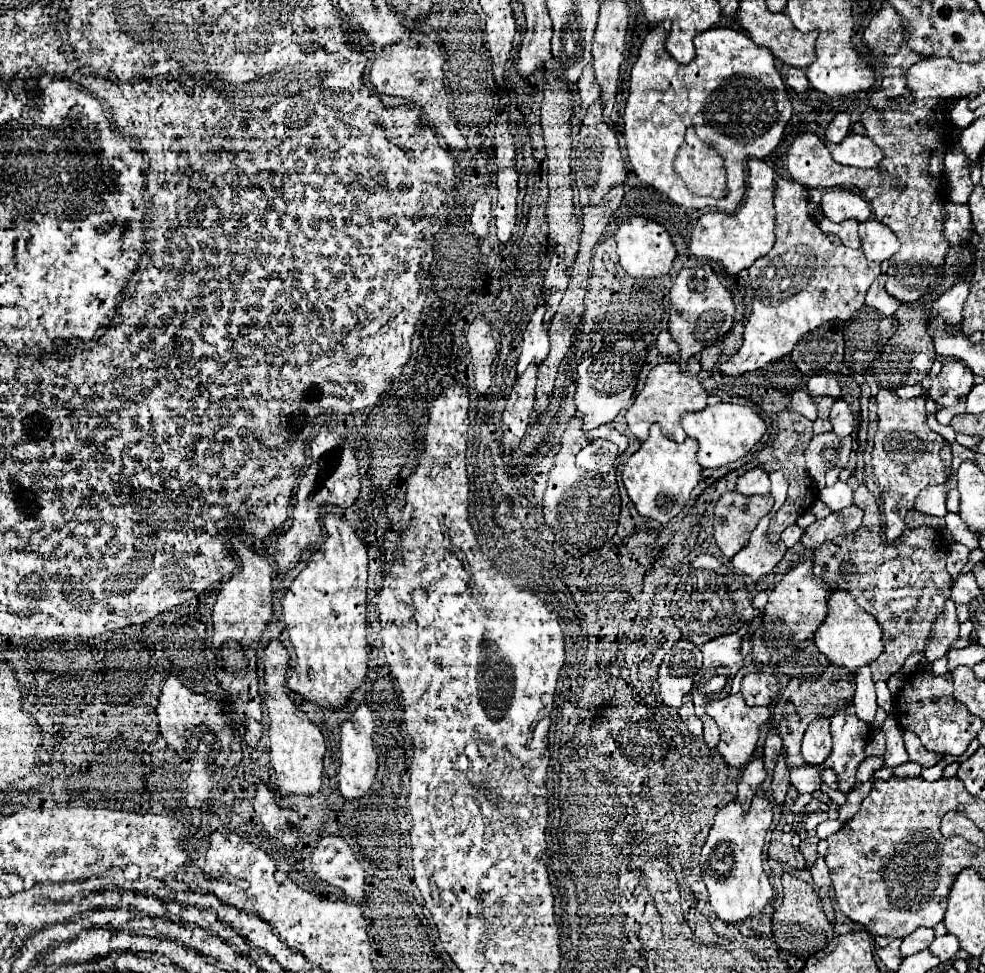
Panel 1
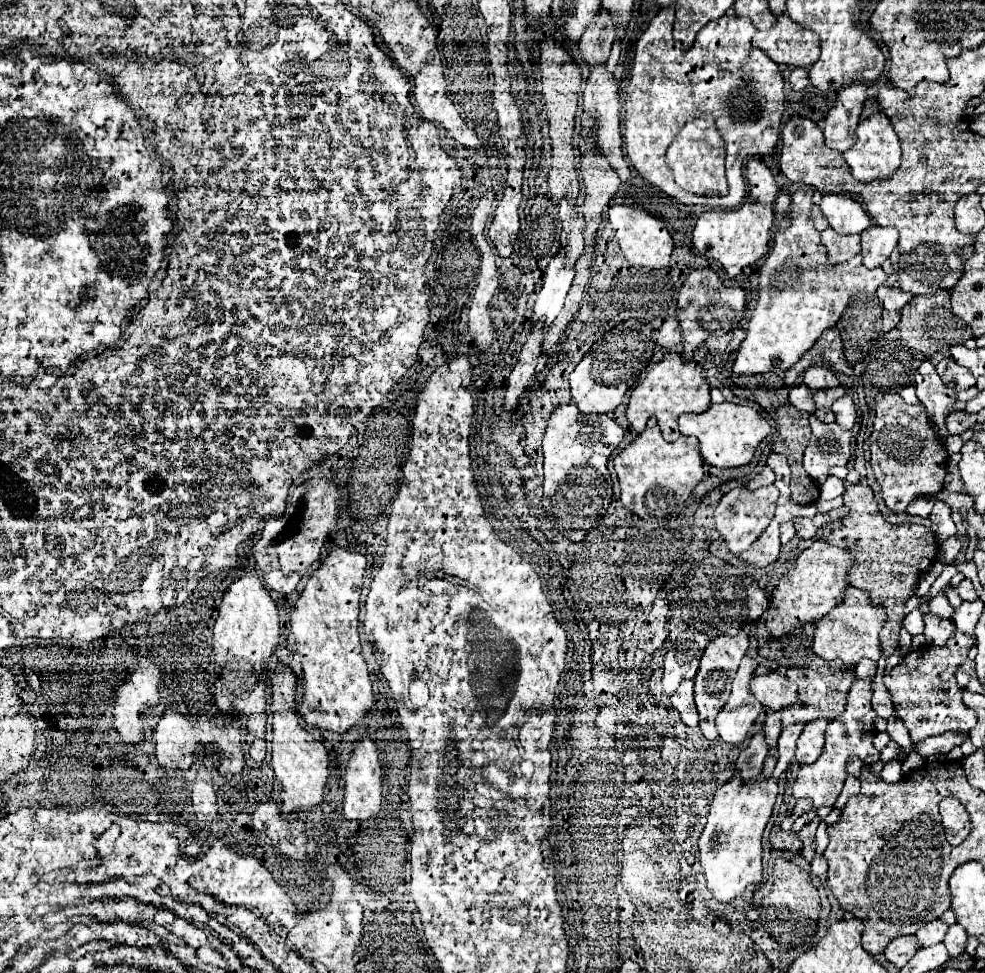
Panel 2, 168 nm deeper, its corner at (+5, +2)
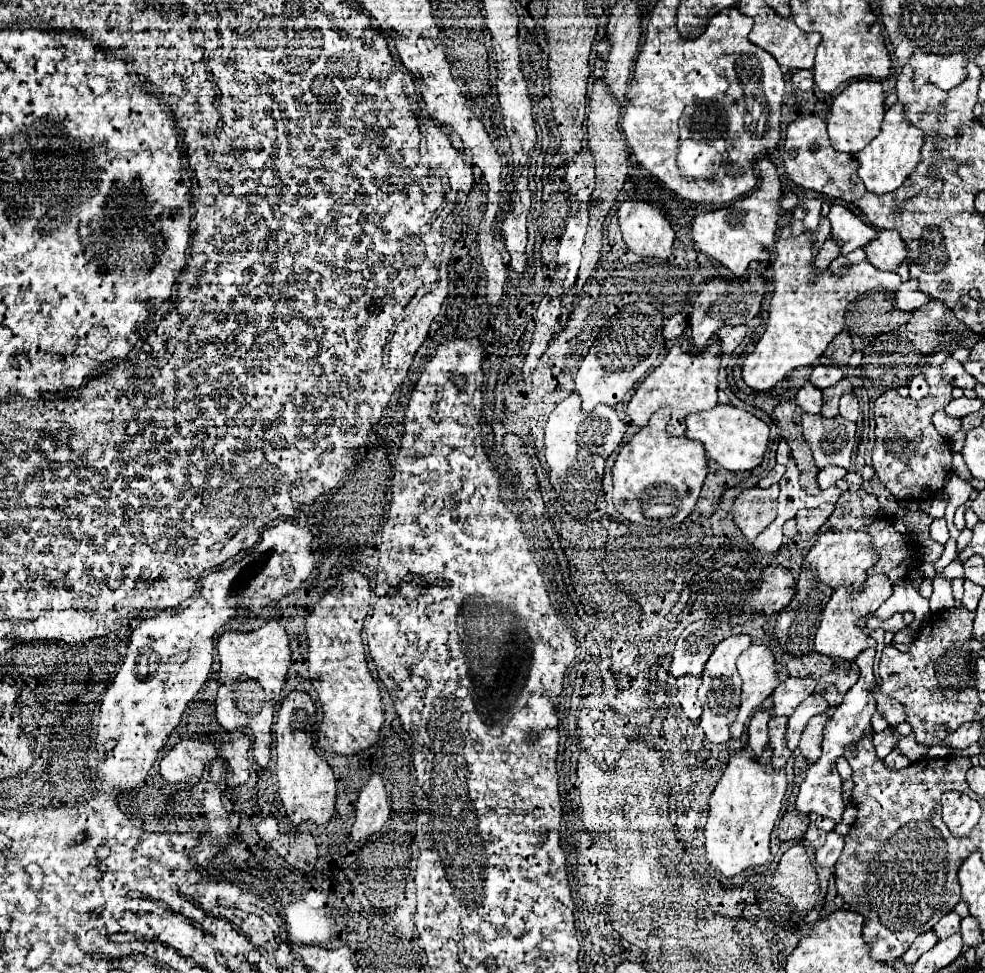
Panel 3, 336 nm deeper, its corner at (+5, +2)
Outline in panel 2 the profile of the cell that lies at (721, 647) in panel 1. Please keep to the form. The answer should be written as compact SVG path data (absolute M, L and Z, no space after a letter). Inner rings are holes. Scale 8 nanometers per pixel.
M740 631L736 637L720 635L706 647L700 669L696 675L696 699L706 699L706 695L718 695L726 699L730 695L730 685L738 669L738 661L746 655L748 635Z

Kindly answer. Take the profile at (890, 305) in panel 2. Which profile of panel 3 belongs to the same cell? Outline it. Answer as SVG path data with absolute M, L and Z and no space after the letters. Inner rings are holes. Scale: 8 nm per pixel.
M914 279L904 281L900 289L896 291L896 307L902 311L914 311L922 305L926 305L930 297L926 297L922 291L918 291L918 283Z

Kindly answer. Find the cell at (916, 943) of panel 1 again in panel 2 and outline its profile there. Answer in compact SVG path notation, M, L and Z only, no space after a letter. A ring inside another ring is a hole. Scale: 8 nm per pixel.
M934 919L934 921L930 921L928 925L920 927L920 929L916 931L916 937L918 937L920 945L926 947L926 945L936 945L936 943L944 941L946 931L948 931L948 925L942 923L940 919Z

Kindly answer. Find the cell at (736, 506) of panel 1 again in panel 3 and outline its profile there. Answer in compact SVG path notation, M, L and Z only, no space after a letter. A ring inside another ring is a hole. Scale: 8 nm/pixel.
M778 485L768 489L752 487L744 489L732 505L732 521L740 527L742 535L754 543L754 539L774 521L776 517Z

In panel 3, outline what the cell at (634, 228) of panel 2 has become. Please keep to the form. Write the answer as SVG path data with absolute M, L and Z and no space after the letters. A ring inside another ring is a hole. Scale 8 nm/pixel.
M624 201L616 209L622 237L628 249L642 257L670 257L674 229L658 207L644 201Z

